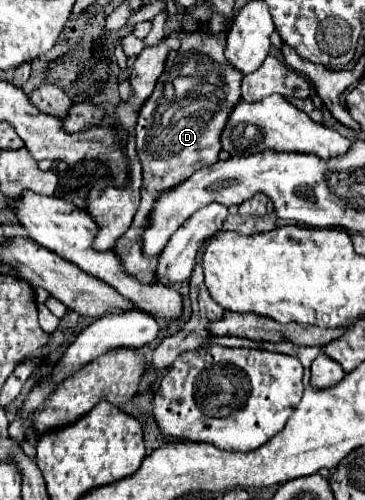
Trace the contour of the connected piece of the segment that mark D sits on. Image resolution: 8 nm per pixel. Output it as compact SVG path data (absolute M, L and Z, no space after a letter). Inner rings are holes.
M209 29L195 33L181 31L179 39L181 49L169 53L165 71L137 117L135 149L143 169L141 205L129 231L115 243L115 251L125 271L141 283L157 281L157 259L145 259L145 255L141 255L141 231L145 229L145 219L149 219L149 211L153 211L157 195L161 195L161 191L169 191L169 187L177 187L177 183L183 183L195 171L219 161L219 135L229 113L241 99L239 87L243 77L237 69L227 65L223 55L225 33L211 35Z

